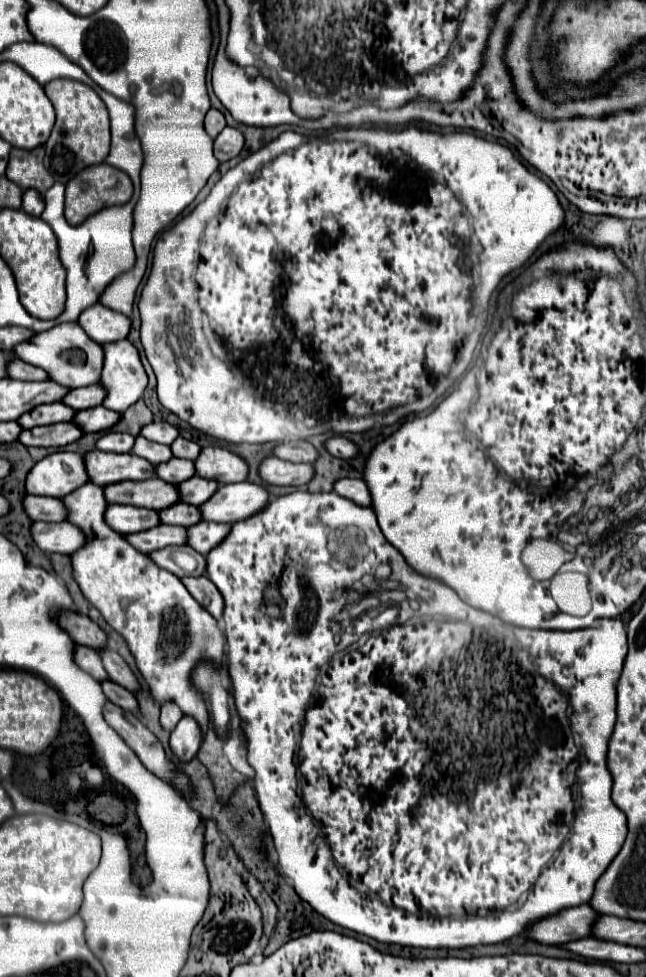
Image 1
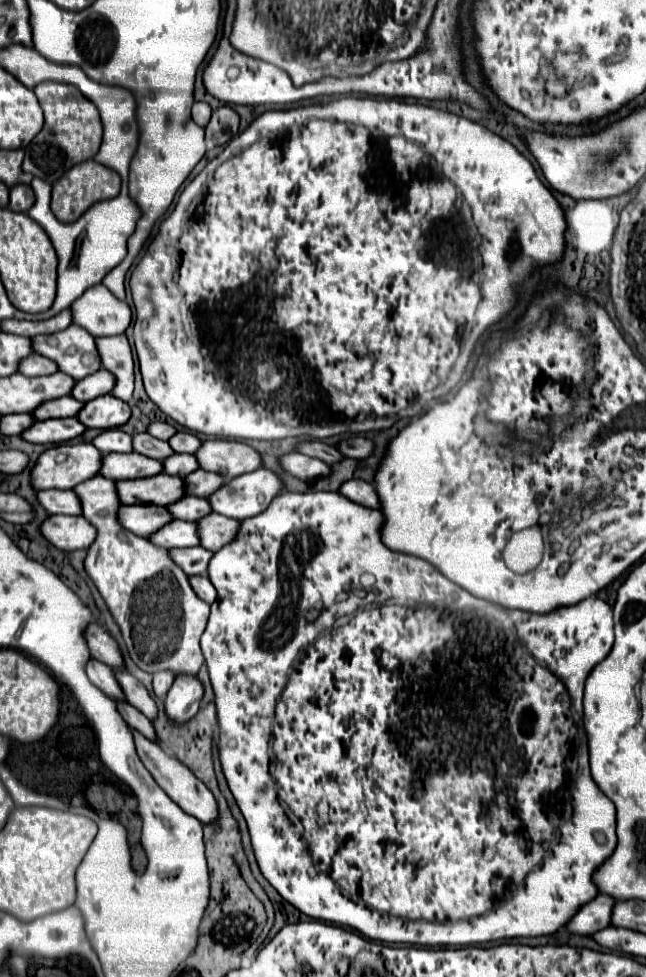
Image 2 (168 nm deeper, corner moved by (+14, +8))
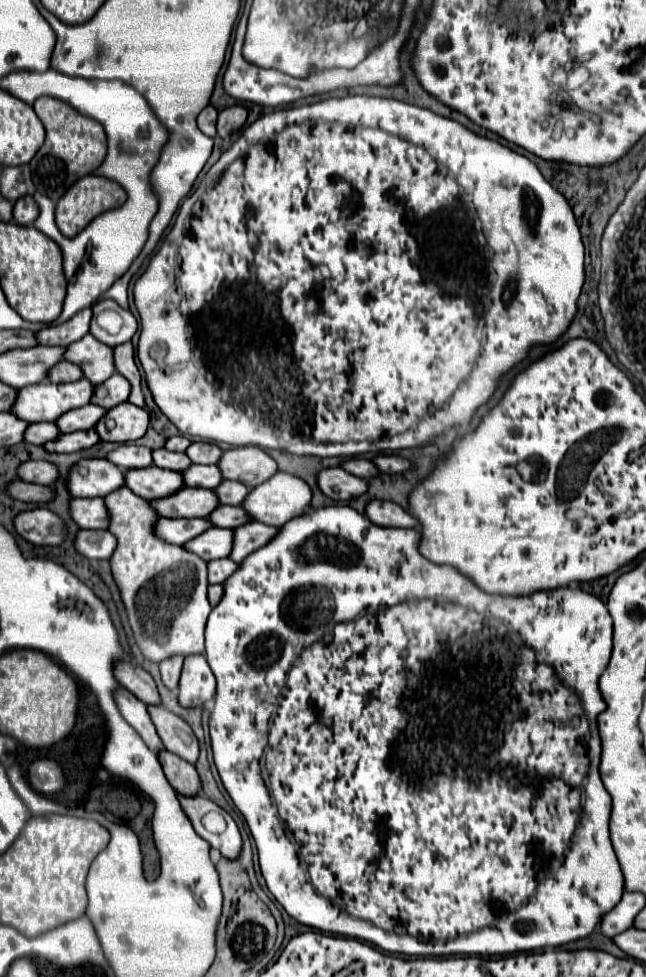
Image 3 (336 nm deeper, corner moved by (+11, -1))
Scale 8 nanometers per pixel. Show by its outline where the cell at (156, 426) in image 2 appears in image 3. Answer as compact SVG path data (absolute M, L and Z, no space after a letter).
M178 435L178 437L170 437L168 441L166 441L166 449L168 451L186 451L188 447L190 447L190 439L188 437L182 437L182 435Z

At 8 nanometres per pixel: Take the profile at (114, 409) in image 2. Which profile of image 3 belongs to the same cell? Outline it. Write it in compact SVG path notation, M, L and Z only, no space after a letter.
M126 401L110 409L104 415L104 419L100 419L100 423L96 425L96 431L102 441L128 443L144 437L148 425L150 425L150 413Z

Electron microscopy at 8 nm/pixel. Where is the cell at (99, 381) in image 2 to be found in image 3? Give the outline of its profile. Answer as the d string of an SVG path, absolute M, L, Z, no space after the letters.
M116 373L110 379L106 379L102 385L96 385L92 403L112 409L112 407L128 401L128 395L130 395L128 379L124 379L124 375L120 375L120 373Z

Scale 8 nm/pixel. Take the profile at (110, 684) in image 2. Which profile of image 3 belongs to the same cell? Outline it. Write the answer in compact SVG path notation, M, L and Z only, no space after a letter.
M120 689L116 693L116 703L120 707L120 713L122 717L138 731L138 735L144 739L144 743L154 751L154 753L160 753L164 751L164 745L156 733L156 727L150 719L150 713L148 713L148 707L144 703L140 703L130 691L126 689Z

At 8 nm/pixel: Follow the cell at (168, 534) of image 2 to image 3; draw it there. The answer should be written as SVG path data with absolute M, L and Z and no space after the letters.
M212 527L212 531L200 535L200 539L194 539L192 543L184 545L188 551L196 551L202 559L224 559L230 557L232 553L232 541L234 541L234 531L232 529L220 529Z

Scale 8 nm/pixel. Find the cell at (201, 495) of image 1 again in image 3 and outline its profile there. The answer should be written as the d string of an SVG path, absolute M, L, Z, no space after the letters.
M224 481L220 483L220 487L216 487L216 493L220 495L222 505L242 505L242 501L250 491L246 485L238 481Z

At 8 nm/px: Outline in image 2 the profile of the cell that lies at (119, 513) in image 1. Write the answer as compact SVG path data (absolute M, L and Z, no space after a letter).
M119 506L117 520L129 532L137 536L149 536L173 518L163 506Z

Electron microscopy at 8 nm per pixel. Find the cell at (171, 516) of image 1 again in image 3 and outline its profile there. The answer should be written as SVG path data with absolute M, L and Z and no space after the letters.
M222 505L220 511L216 511L216 515L210 515L208 519L212 519L216 527L230 527L230 529L236 529L252 521L252 517L244 511L244 507L234 507L234 505Z

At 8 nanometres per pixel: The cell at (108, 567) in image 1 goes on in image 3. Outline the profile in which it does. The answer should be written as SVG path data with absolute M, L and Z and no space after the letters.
M122 487L120 491L114 491L112 495L104 497L108 501L108 511L112 511L112 523L110 531L118 537L116 555L112 555L112 573L120 587L122 601L128 611L130 627L134 631L136 643L142 649L142 653L158 663L160 659L166 659L166 655L192 655L192 653L204 653L204 627L206 619L212 611L206 589L208 589L208 561L198 557L192 551L186 551L180 545L164 543L156 533L154 525L160 519L160 515L154 511L148 499L142 499L134 495L128 487Z

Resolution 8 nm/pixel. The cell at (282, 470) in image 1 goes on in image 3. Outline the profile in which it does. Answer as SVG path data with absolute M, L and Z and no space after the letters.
M342 467L338 469L322 469L318 475L318 485L324 495L336 501L346 501L358 495L364 495L368 491L368 481L362 477L356 477Z

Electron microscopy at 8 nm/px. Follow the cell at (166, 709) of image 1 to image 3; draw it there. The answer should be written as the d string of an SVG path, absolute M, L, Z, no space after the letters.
M172 655L164 661L160 661L160 673L162 673L162 681L168 689L174 689L178 685L180 679L180 671L182 671L182 655Z

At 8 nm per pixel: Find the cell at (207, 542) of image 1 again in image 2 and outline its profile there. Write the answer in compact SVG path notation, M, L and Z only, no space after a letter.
M207 514L207 518L197 522L197 536L199 536L199 544L207 550L219 550L221 546L225 546L225 542L229 542L233 538L233 534L237 532L239 522L219 516L219 514Z

